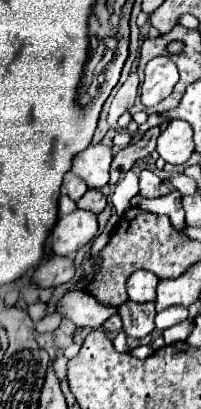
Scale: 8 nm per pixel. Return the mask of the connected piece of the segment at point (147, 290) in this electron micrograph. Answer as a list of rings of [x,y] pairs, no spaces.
[[[135,271],[127,281],[127,293],[131,301],[145,303],[155,301],[155,289],[159,279],[151,271]]]

